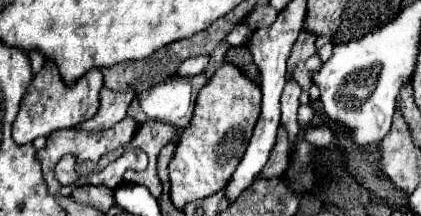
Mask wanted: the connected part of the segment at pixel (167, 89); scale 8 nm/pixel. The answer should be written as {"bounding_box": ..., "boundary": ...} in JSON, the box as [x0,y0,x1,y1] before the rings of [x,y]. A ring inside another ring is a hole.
{"bounding_box":[128,74,208,130],"boundary":[[[198,74],[190,80],[180,76],[168,78],[156,88],[136,96],[128,109],[128,115],[138,123],[160,120],[184,130],[193,116],[198,92],[206,82],[208,78],[204,74]],[[136,100],[139,106],[136,106]]]}

